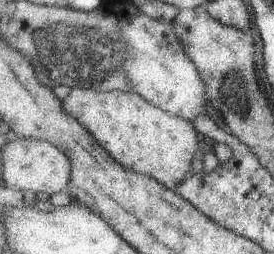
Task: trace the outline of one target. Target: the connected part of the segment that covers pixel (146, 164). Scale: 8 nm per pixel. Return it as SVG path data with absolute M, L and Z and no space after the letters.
M75 87L62 103L64 111L75 116L125 168L149 175L171 189L176 189L191 173L193 153L202 138L191 121L169 114L132 92Z

